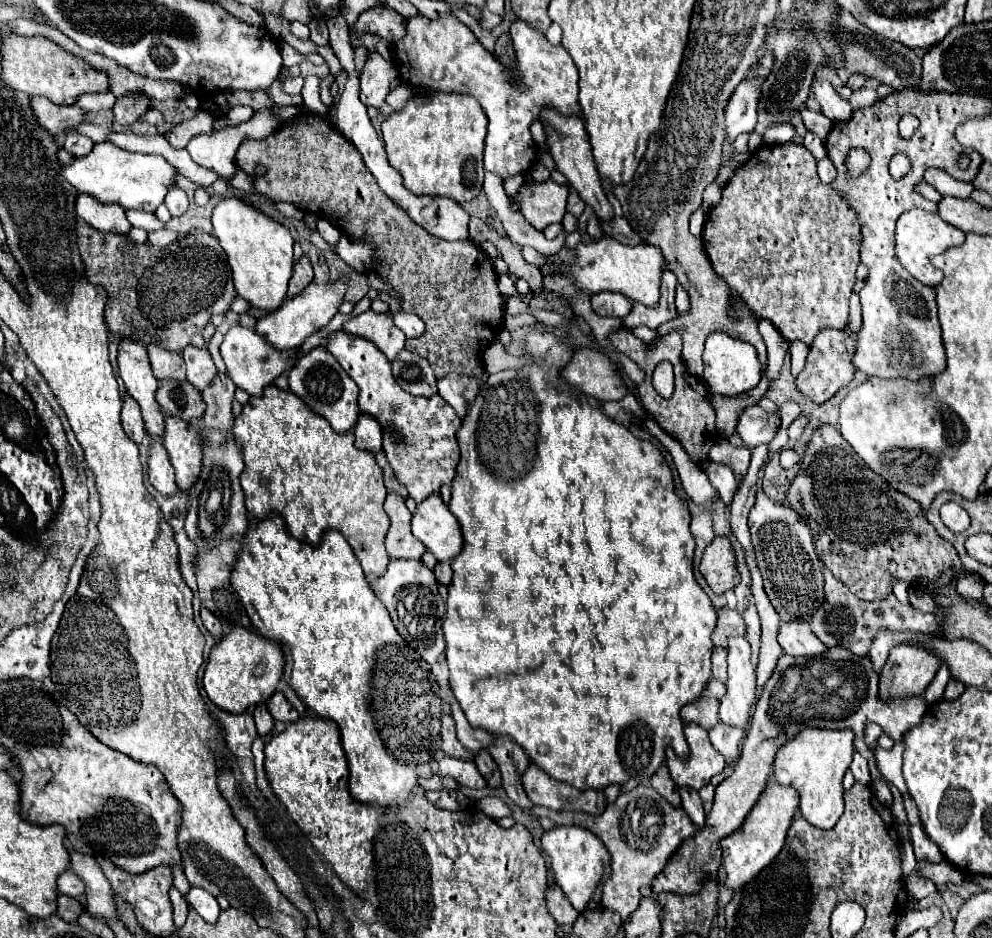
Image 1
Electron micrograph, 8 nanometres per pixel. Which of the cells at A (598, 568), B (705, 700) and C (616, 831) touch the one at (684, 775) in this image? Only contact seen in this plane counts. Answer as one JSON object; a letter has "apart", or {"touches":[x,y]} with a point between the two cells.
{"A":{"touches":[674,749]},"B":{"touches":[696,723]},"C":"apart"}

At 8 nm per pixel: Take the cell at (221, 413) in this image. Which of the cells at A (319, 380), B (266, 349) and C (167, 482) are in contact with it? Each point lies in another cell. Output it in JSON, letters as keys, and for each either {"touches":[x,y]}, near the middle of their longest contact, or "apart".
{"A":"apart","B":{"touches":[229,376]},"C":"apart"}

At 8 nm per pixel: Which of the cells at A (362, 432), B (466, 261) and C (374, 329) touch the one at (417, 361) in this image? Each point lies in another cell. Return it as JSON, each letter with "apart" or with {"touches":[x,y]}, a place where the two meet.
{"A":"apart","B":{"touches":[423,357]},"C":{"touches":[396,353]}}

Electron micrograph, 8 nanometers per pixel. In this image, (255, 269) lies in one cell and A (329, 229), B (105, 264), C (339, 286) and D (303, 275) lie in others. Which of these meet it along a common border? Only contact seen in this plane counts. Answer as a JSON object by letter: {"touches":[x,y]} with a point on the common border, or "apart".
{"A":"apart","B":{"touches":[227,262]},"C":{"touches":[280,305]},"D":{"touches":[289,280]}}

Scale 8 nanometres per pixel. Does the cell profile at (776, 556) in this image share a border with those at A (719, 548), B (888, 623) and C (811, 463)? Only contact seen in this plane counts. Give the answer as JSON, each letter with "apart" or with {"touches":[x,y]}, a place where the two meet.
{"A":"apart","B":{"touches":[823,593]},"C":{"touches":[796,511]}}

